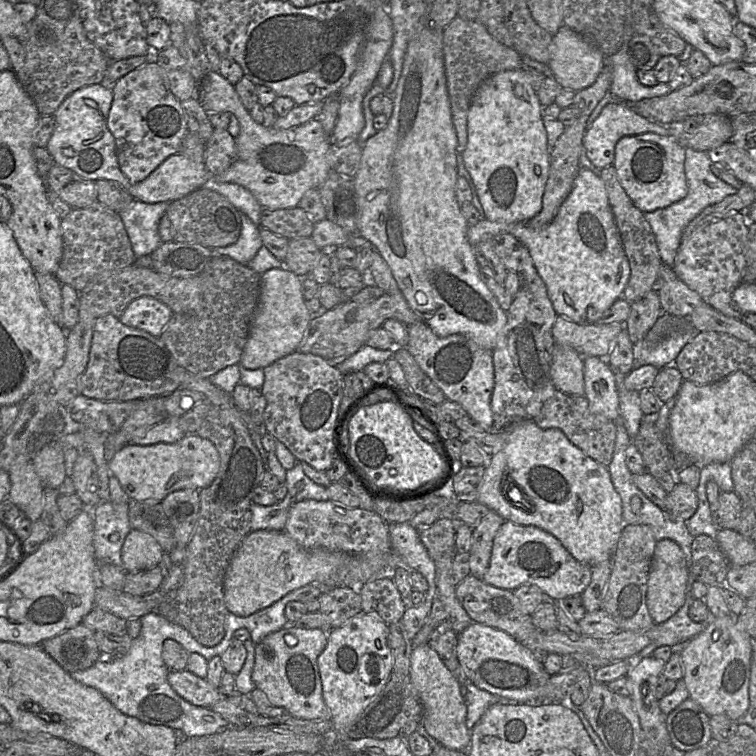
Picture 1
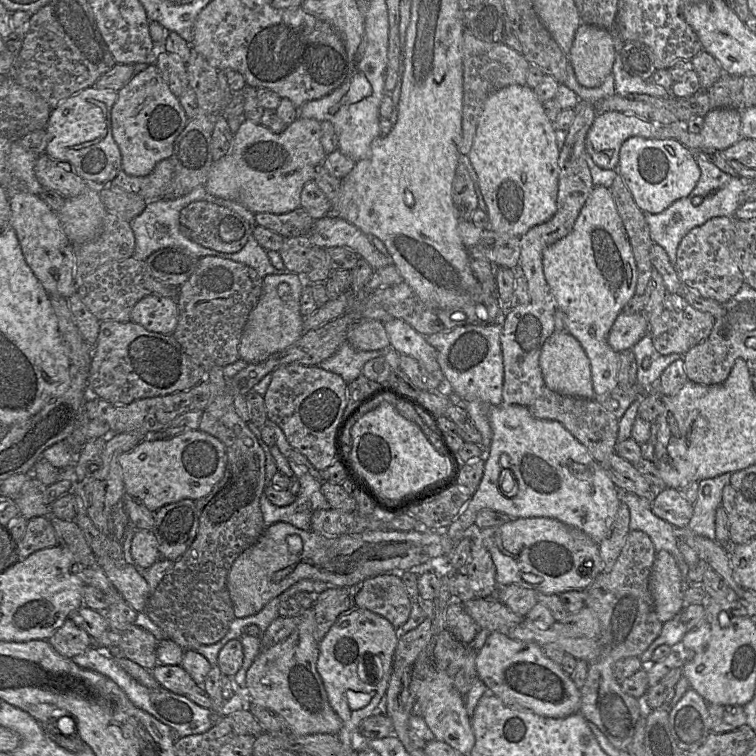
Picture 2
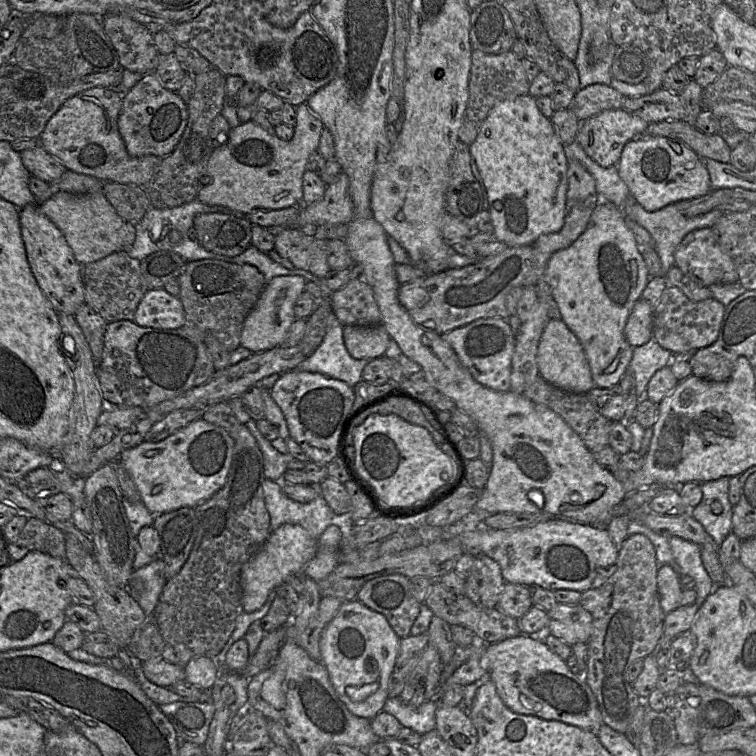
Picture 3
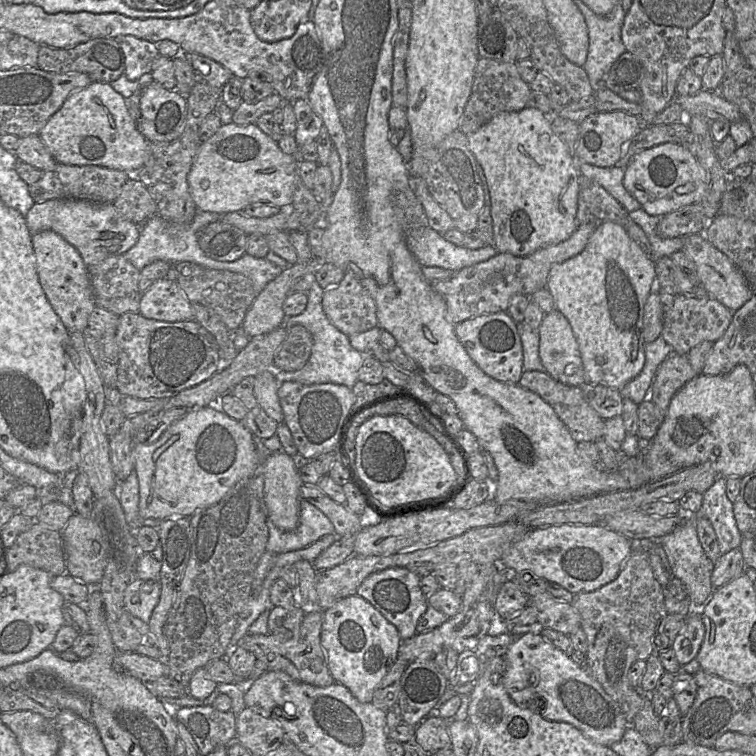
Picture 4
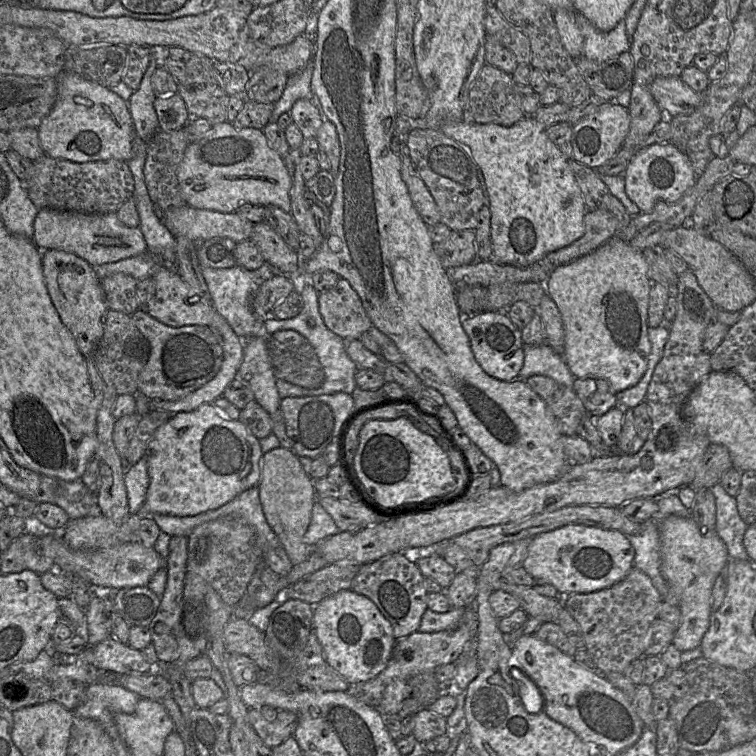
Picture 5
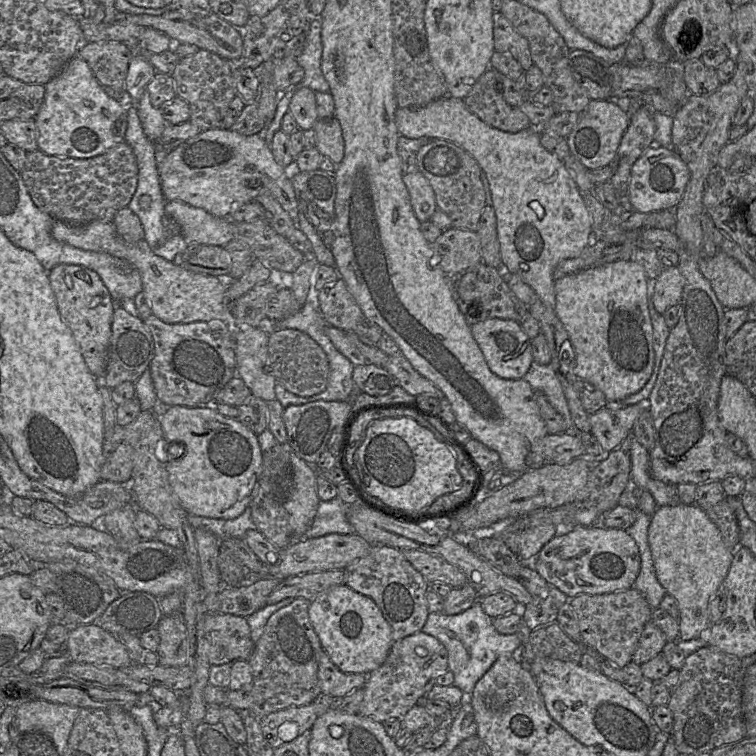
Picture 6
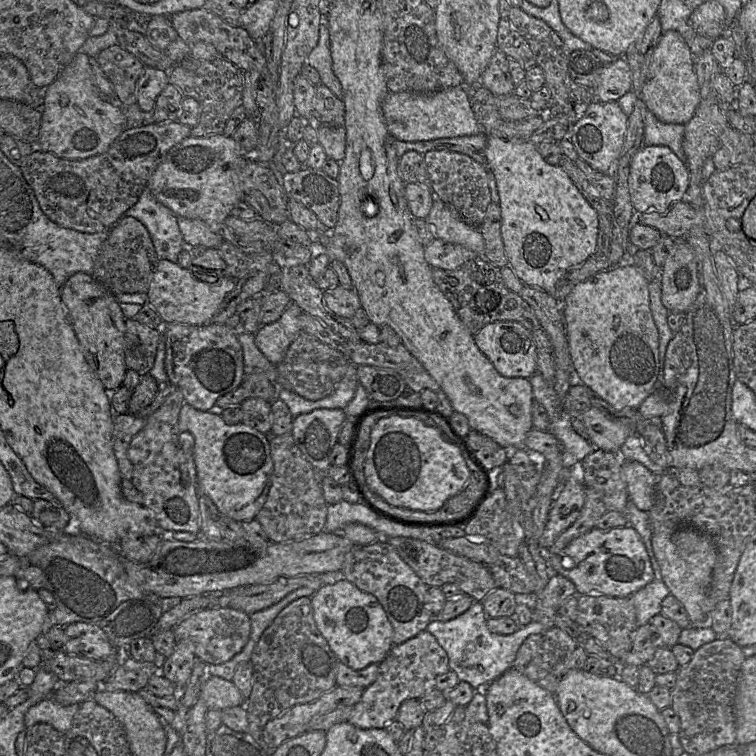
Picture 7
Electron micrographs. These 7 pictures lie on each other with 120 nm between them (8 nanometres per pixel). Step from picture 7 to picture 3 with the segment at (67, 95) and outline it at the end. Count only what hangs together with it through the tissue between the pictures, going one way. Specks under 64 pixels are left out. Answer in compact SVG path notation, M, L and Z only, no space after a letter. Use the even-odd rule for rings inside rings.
M94 87L67 99L47 121L39 144L66 168L104 182L145 185L162 158L155 155L130 156L121 138L117 119L122 96L107 87Z

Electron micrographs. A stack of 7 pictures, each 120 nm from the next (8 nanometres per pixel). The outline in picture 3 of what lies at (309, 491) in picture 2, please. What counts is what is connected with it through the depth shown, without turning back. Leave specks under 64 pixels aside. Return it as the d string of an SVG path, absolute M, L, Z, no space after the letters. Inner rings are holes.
M265 479L263 494L265 507L270 516L271 531L290 523L303 527L318 540L325 529L333 524L334 512L321 494L308 503L288 498L281 489L282 482Z

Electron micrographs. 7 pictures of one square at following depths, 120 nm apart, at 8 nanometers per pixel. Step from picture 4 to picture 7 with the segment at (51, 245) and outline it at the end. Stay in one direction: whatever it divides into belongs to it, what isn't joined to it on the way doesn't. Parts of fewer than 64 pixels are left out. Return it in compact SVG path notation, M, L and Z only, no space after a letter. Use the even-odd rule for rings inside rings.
M77 272L60 288L60 297L90 369L108 392L116 391L122 386L127 372L126 318L116 296L92 275Z

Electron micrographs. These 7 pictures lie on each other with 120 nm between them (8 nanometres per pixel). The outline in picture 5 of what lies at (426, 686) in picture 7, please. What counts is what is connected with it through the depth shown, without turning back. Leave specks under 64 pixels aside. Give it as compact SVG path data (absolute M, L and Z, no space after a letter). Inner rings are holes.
M466 607L457 627L434 633L414 632L398 639L386 668L377 676L384 683L384 694L376 709L383 716L397 714L403 702L410 696L408 680L411 676L425 671L434 671L438 666L455 663L464 649L469 648L478 634L478 615L474 608Z

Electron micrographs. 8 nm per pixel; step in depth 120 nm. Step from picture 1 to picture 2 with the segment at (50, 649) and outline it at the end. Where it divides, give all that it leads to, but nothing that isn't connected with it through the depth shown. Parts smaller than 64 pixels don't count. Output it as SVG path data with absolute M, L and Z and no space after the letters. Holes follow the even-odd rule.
M68 618L48 642L59 654L70 659L93 646L90 635Z

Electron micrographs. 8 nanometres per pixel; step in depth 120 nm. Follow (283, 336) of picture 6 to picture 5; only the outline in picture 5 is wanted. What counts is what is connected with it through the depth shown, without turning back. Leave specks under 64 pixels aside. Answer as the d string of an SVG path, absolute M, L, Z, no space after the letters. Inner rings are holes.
M287 329L272 333L267 336L266 348L276 379L307 389L323 384L323 366L314 348L297 331Z

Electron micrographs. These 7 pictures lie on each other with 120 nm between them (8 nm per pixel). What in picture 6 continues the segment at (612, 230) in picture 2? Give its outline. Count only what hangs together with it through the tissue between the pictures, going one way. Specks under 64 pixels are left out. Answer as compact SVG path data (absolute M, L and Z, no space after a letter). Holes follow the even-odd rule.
M632 259L617 260L565 275L555 280L554 286L555 312L567 330L575 352L576 376L601 390L608 402L622 402L640 391L650 379L655 364L647 299L648 277L644 267Z

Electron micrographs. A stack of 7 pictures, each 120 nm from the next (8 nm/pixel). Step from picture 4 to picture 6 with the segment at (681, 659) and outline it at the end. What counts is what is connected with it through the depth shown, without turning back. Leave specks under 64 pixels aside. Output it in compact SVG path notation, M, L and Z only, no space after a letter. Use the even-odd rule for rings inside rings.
M678 503L658 507L652 515L648 538L656 576L667 593L672 595L678 603L679 639L684 641L696 639L711 626L709 603L718 587L724 583L732 563L733 553L724 543L716 524L696 504Z

